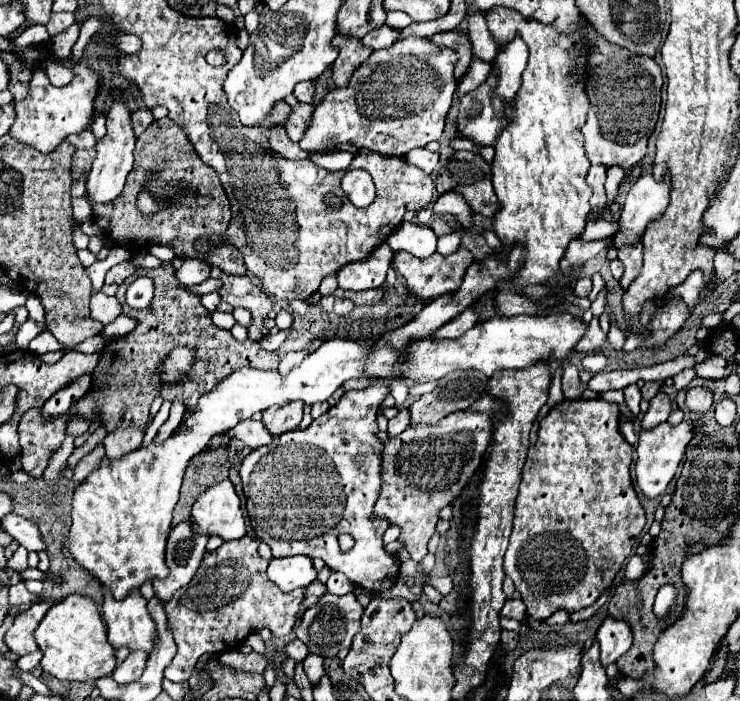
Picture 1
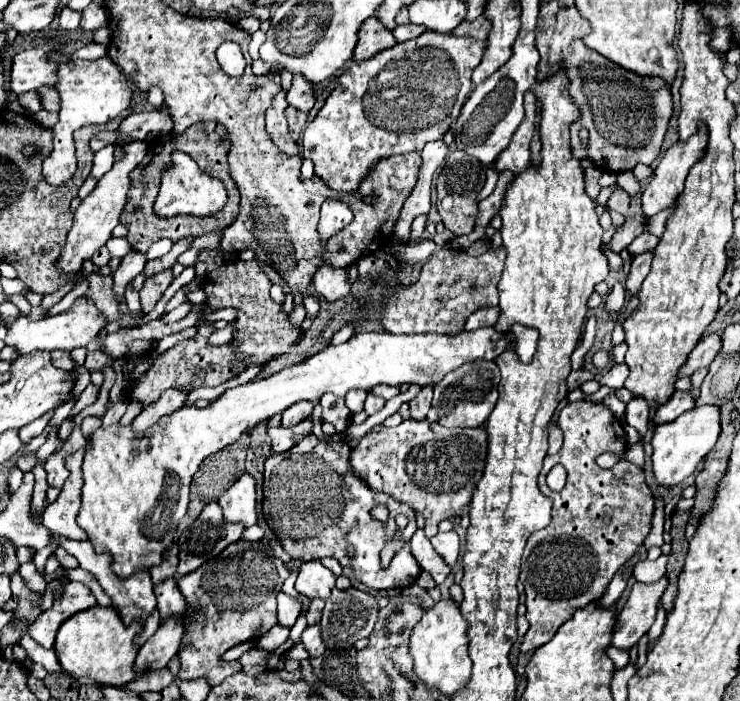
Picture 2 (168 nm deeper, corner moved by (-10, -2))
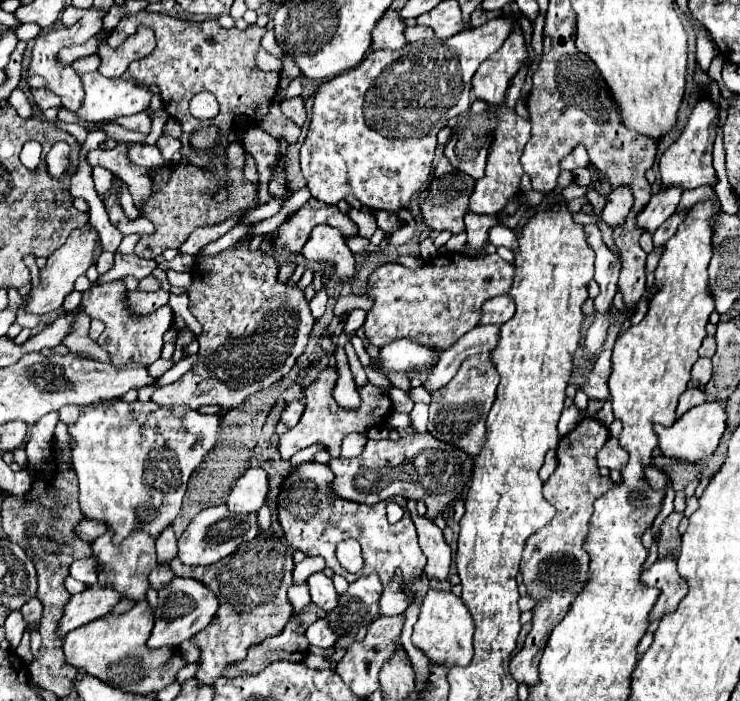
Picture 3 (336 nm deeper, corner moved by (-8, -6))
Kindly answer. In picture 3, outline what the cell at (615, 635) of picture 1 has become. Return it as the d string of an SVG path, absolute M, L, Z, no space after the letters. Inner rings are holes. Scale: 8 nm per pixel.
M658 559L648 571L642 573L640 581L648 587L660 589L660 595L648 615L648 621L660 621L664 615L676 611L678 603L684 599L688 585L676 571L676 559Z

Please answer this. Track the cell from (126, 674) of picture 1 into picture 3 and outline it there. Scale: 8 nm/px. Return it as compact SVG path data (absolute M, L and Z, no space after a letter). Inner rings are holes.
M174 577L170 581L170 585L166 585L160 591L160 601L158 601L158 609L154 613L154 629L150 633L148 639L148 647L150 649L162 649L162 647L180 647L182 641L190 639L194 633L202 631L212 615L218 609L218 599L214 597L214 593L210 589L206 589L202 583L198 583L196 579L182 579L182 577Z

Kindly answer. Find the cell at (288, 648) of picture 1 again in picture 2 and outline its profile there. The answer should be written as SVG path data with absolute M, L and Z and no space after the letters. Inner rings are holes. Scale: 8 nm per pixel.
M308 625L302 633L302 643L306 645L310 657L320 657L326 651L326 645L320 637L320 627L318 625Z

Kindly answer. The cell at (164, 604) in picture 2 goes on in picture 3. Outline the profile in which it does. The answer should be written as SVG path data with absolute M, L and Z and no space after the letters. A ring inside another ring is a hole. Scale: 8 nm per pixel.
M158 565L158 567L152 571L152 575L150 575L150 583L152 583L152 587L154 587L156 591L160 591L160 587L166 587L166 583L170 583L172 577L174 577L174 573L172 573L170 567L160 567L160 565Z

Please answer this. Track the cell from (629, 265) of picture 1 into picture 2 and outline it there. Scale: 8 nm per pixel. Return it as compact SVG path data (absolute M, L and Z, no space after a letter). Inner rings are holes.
M642 233L634 239L634 243L630 243L628 251L630 251L630 255L640 255L648 249L654 249L656 245L658 245L658 237L654 237L652 233Z

